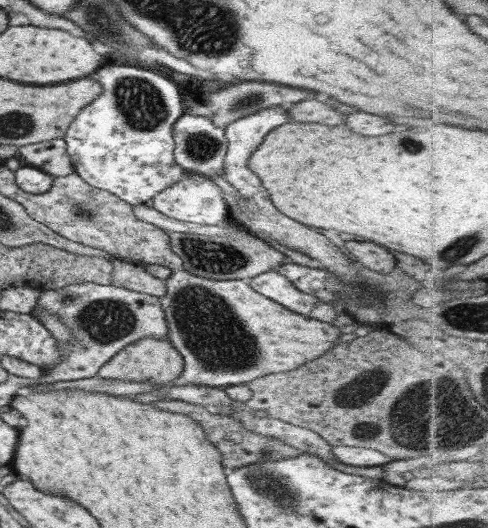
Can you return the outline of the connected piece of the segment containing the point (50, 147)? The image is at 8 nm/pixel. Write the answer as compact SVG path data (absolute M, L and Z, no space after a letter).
M63 137L41 143L28 144L19 147L21 158L32 167L54 177L69 176L76 168L67 153L67 146Z

